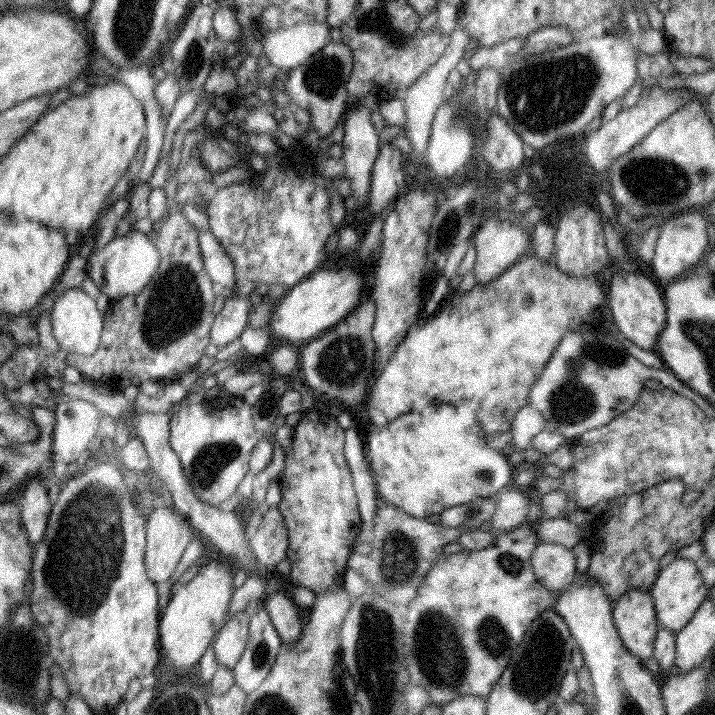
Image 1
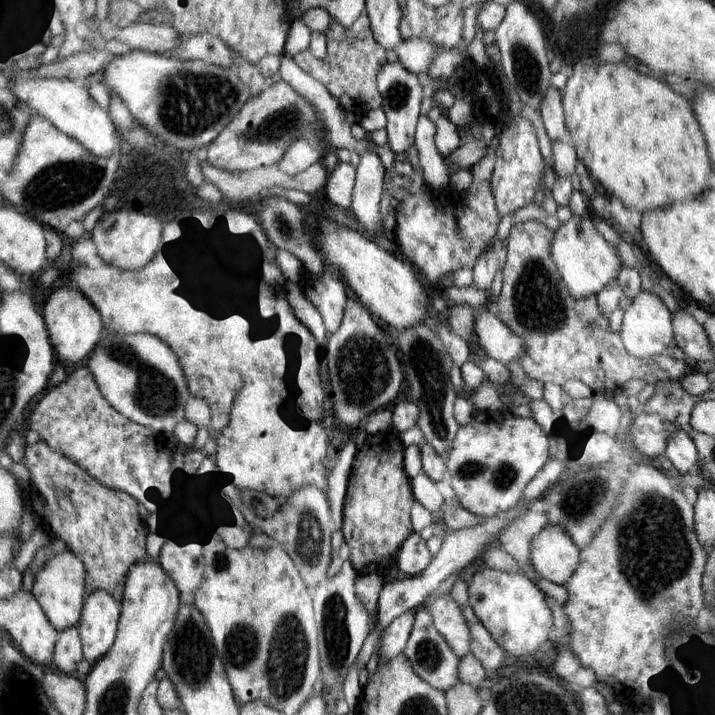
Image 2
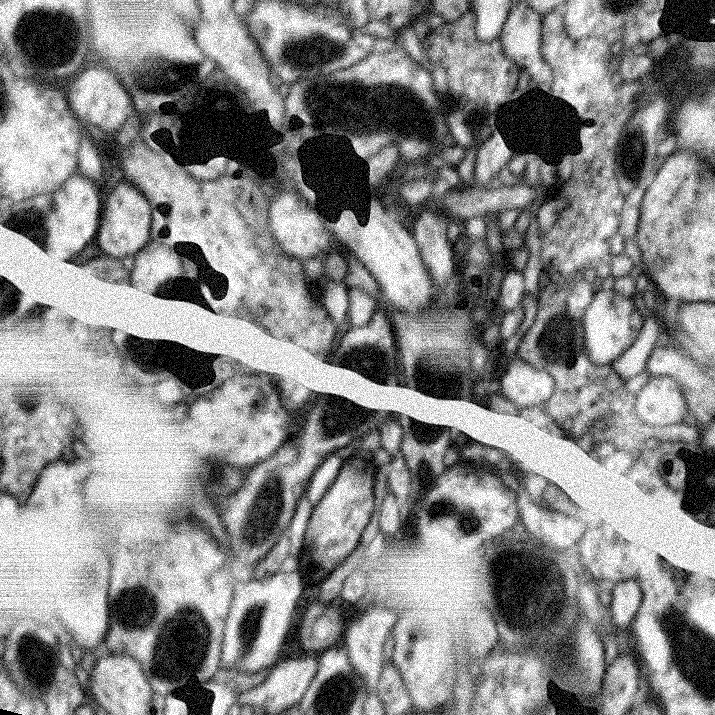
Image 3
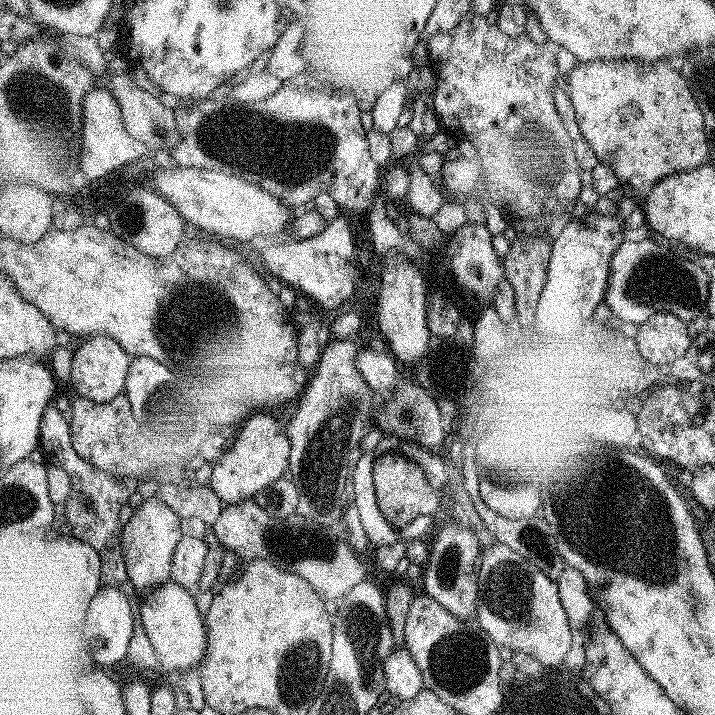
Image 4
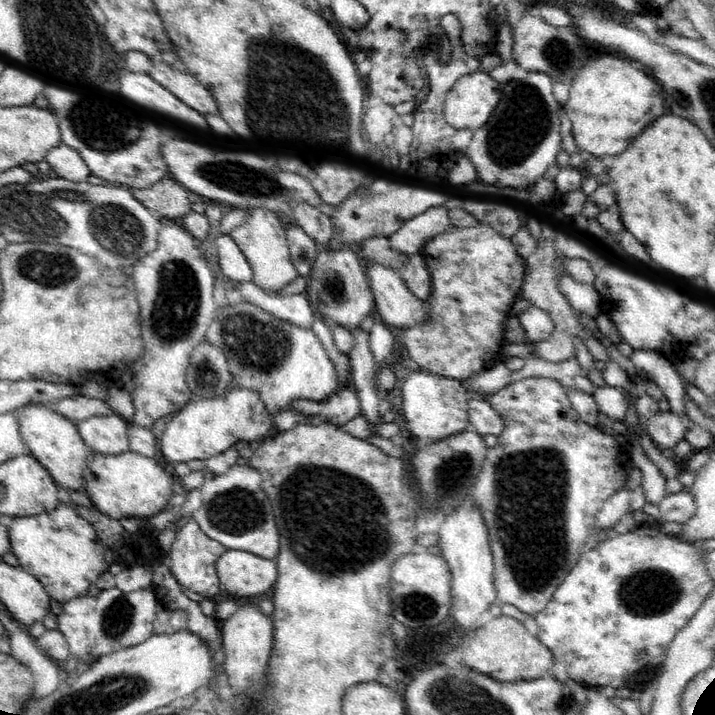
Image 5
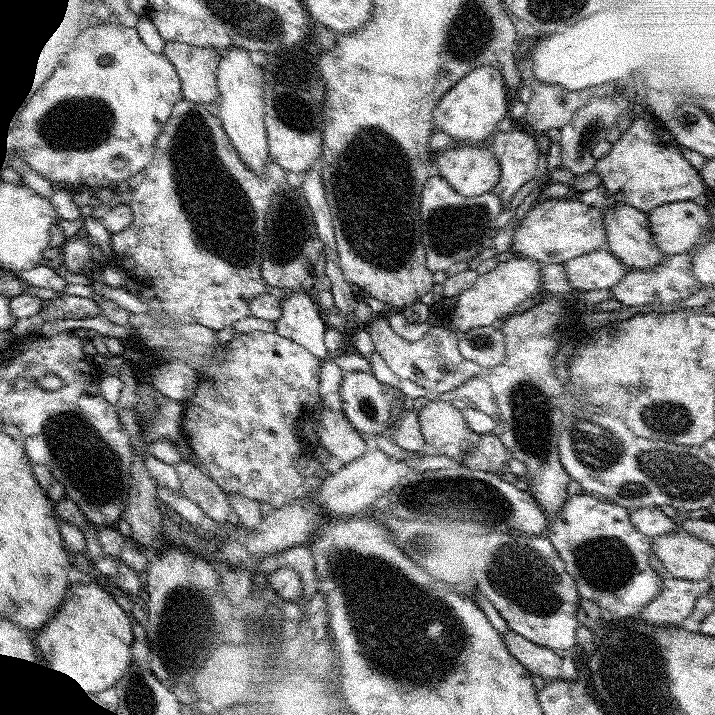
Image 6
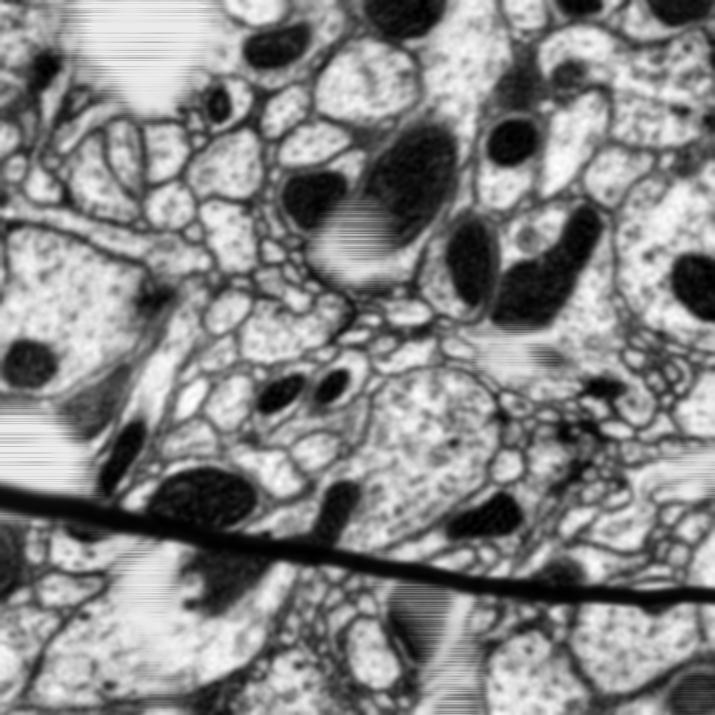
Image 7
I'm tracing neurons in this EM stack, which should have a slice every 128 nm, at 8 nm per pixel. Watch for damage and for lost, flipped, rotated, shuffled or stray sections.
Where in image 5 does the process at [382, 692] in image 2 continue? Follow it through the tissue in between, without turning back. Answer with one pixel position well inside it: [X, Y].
[20, 135]

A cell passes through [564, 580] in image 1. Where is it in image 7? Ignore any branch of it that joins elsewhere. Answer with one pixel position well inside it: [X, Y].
[169, 205]

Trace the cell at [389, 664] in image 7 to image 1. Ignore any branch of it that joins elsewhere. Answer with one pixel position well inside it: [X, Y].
[78, 326]

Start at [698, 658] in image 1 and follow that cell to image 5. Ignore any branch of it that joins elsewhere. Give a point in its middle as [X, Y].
[21, 595]

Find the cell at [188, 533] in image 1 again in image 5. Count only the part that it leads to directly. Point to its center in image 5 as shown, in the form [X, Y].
[181, 84]

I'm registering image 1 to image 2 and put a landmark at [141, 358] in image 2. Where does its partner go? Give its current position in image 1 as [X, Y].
[577, 368]

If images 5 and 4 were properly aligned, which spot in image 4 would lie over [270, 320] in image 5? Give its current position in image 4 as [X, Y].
[346, 459]

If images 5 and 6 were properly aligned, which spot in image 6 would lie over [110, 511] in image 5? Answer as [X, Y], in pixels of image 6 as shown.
[599, 204]

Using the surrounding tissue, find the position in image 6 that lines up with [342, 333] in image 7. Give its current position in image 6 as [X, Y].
[367, 346]

